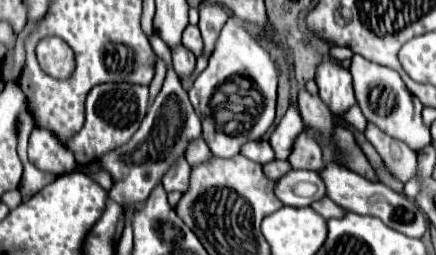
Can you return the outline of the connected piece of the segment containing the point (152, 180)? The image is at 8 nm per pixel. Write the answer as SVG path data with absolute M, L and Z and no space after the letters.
M157 31L151 33L149 41L151 41L151 47L157 53L157 57L165 59L165 63L169 67L163 89L157 95L157 99L153 101L153 105L149 107L147 117L143 119L139 131L131 137L131 141L127 145L107 153L107 157L99 159L103 169L109 171L113 175L113 181L115 181L115 185L109 191L109 197L123 207L129 201L135 205L145 203L147 197L151 195L151 191L161 183L163 175L177 163L179 157L185 157L189 143L201 137L201 121L199 121L199 117L197 117L197 113L187 97L187 91L181 87L177 73L171 69L169 47L165 45L165 41L159 39Z

